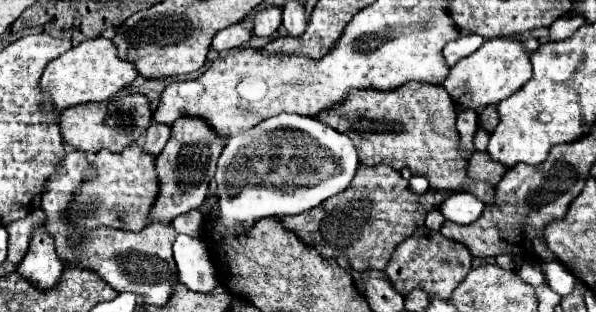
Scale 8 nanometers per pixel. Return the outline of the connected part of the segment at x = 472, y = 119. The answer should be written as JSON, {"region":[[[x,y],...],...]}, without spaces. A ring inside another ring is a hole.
{"region":[[[466,110],[464,114],[458,116],[458,132],[460,132],[460,138],[462,138],[460,148],[464,148],[466,158],[470,158],[470,154],[474,152],[472,138],[474,138],[476,128],[478,128],[478,114],[474,110]]]}

